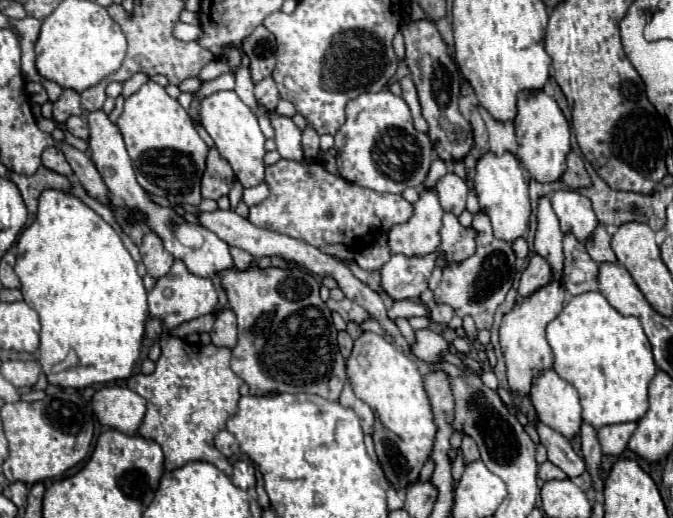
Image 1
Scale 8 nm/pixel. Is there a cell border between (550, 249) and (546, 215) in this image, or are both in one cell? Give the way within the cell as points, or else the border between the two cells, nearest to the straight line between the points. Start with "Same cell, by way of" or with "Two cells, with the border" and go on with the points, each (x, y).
Same cell, by way of (555, 233)

